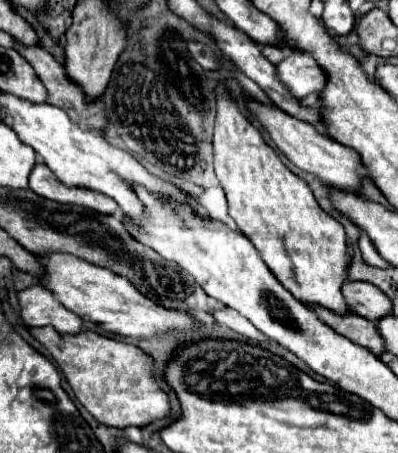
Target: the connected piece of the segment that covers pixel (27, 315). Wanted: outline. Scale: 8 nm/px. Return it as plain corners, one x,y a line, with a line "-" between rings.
30,286
18,292
18,304
26,326
42,328
52,324
60,334
76,334
76,330
82,328
82,318
70,314
70,310
58,304
56,298
42,286

